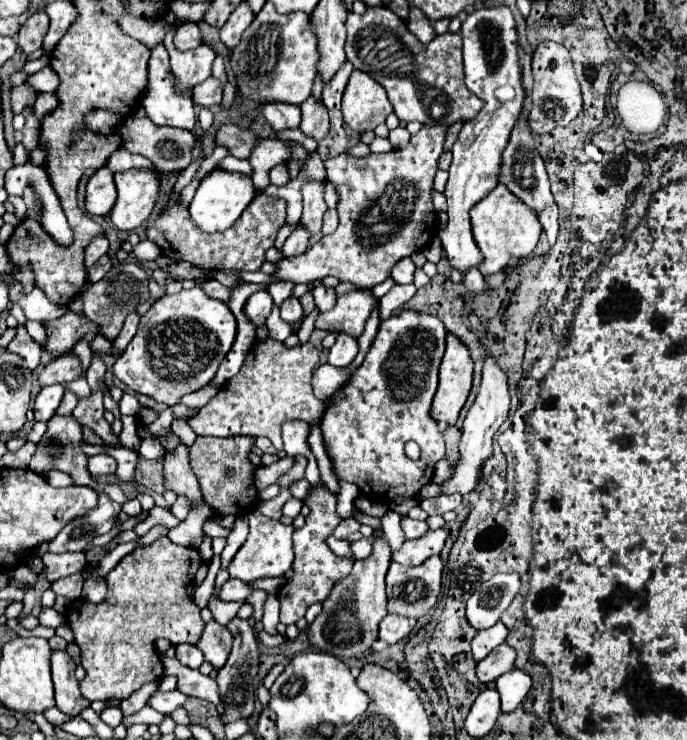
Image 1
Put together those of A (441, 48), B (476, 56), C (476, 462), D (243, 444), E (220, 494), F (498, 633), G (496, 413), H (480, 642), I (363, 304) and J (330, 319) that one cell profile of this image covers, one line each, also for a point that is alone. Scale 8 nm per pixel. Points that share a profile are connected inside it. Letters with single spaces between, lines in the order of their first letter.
A
B
C G
D E
F H
I J

